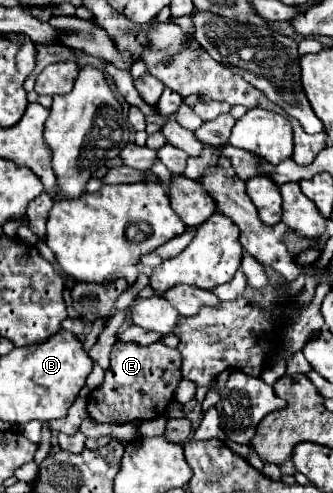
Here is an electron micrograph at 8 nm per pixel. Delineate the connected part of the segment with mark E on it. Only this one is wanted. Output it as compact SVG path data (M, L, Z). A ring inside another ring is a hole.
M116 342L110 356L110 368L106 370L106 378L102 386L92 390L88 398L88 412L96 422L110 424L158 418L172 402L174 388L180 380L180 352L176 348L168 348L162 342L154 342L150 346Z

